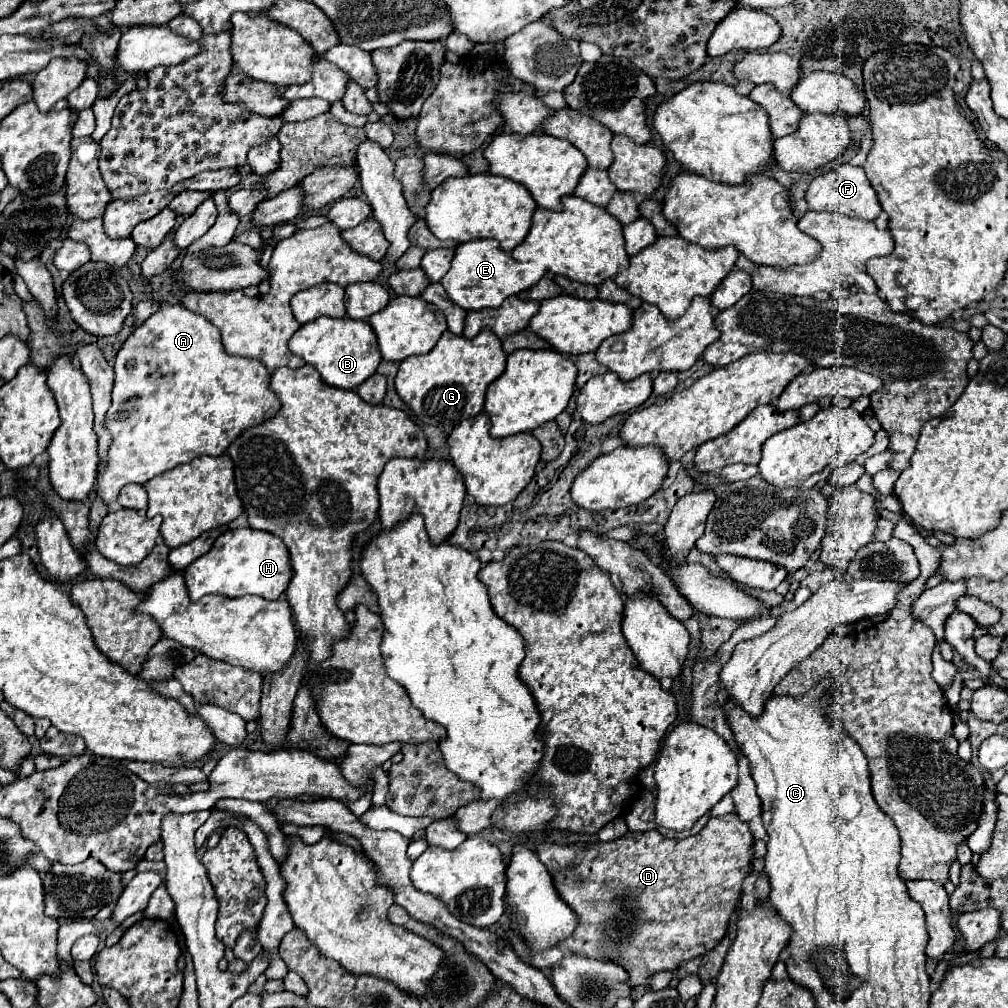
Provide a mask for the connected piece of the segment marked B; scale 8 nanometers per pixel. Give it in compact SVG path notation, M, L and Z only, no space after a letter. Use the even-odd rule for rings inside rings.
M320 317L312 323L306 323L294 333L288 345L292 353L302 357L308 365L314 365L328 385L342 389L356 389L362 381L376 373L376 367L382 361L370 323L350 317ZM372 351L376 351L376 355L372 355Z

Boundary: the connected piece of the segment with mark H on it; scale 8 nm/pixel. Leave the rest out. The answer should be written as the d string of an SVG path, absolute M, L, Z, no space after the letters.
M250 527L226 531L226 533L224 531L226 529L206 531L194 541L170 551L170 557L168 557L170 565L176 571L186 569L184 579L190 591L190 599L198 601L204 595L226 595L226 597L258 595L264 599L278 599L286 591L292 579L290 553L286 545L272 533L256 531Z

